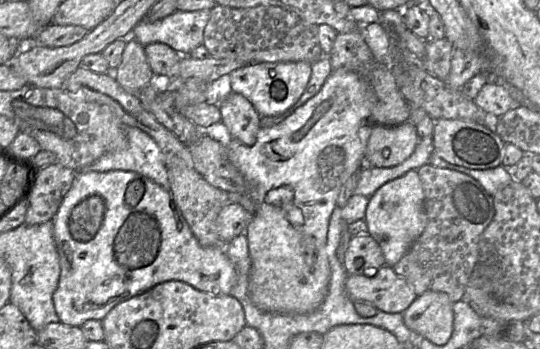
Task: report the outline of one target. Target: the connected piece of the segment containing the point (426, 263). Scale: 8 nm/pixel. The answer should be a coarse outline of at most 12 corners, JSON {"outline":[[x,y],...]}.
{"outline":[[417,169],[428,218],[393,266],[420,296],[464,298],[493,220],[474,178]]}

